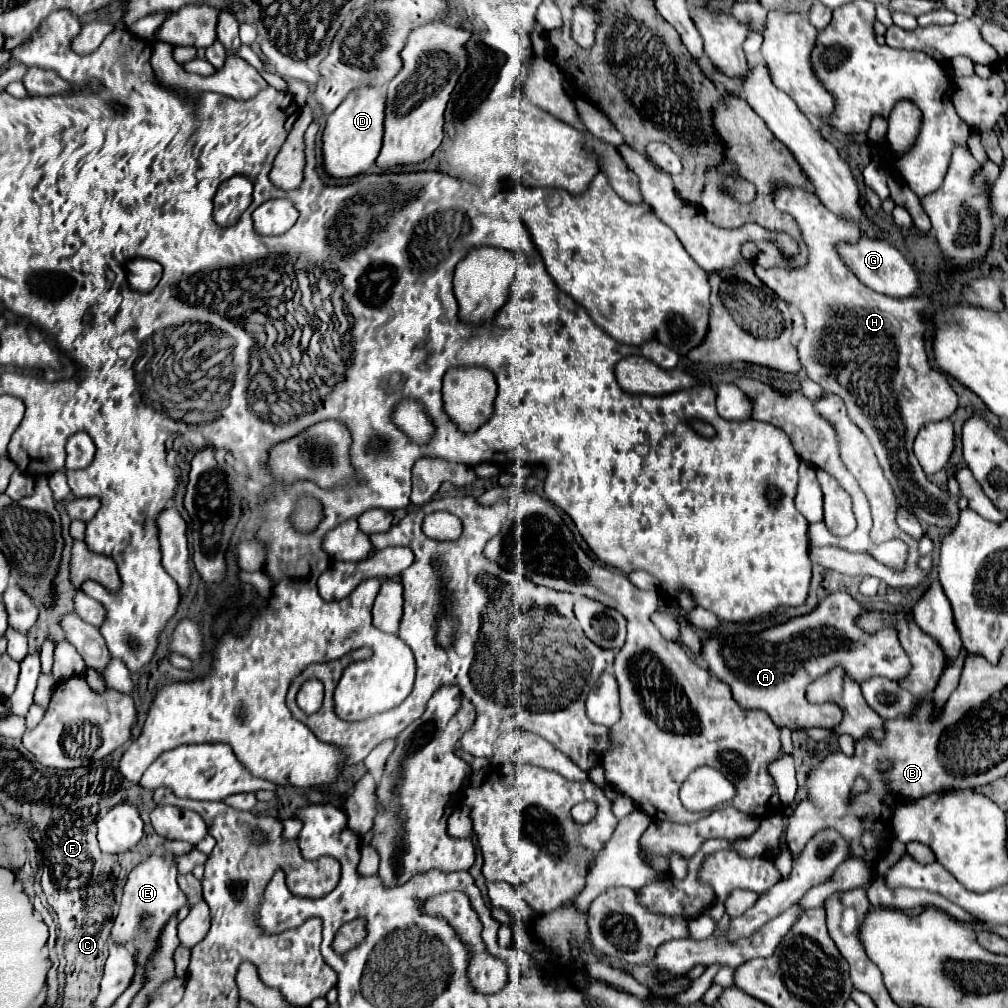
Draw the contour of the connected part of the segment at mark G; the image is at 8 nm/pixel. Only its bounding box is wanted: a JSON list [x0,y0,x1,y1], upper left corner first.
[837,236,919,298]

